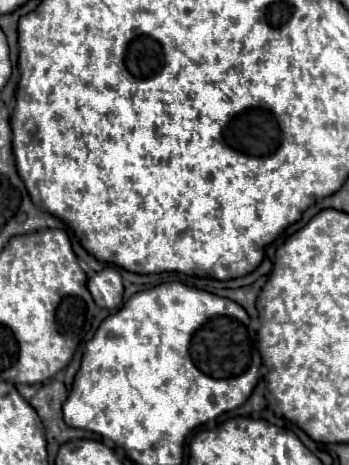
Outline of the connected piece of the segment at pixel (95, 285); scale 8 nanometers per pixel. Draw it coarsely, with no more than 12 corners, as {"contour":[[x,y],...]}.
{"contour":[[106,267],[88,279],[98,307],[114,309],[124,291],[120,271]]}

